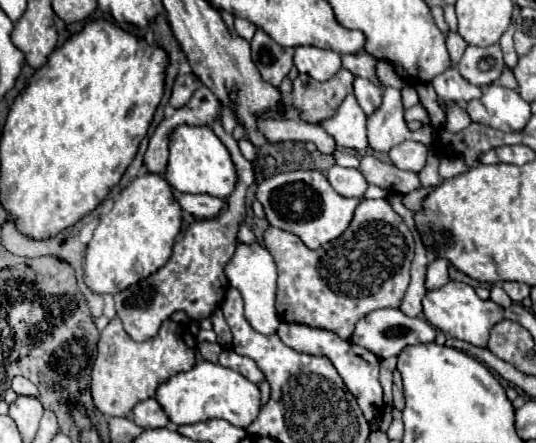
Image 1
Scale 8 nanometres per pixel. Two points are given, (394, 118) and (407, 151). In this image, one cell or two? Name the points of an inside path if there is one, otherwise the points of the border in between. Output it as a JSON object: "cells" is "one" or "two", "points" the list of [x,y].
{"cells":"two","points":[[389,155],[392,148],[405,142],[407,139],[421,142],[430,148]]}

